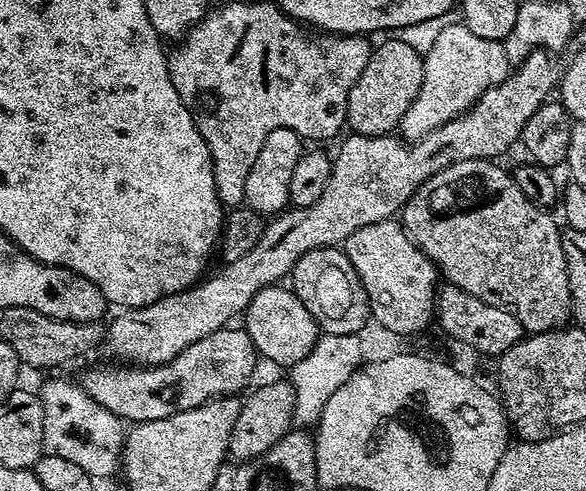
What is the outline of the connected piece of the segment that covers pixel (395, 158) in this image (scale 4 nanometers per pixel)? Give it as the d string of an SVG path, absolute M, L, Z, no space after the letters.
M541 50L538 52L532 52L526 57L525 60L519 61L517 70L509 71L508 77L498 86L494 86L490 90L486 90L476 99L476 105L473 108L468 109L464 115L454 118L450 122L446 122L442 126L438 126L432 132L428 132L420 140L414 140L411 142L405 142L399 135L389 134L386 136L357 136L355 134L349 135L349 140L345 142L340 148L340 153L335 153L332 161L332 173L330 174L330 182L326 182L326 190L322 190L322 198L318 198L318 202L314 202L314 206L306 206L305 208L297 208L295 206L289 207L287 210L279 213L275 218L269 219L264 226L264 233L262 238L258 238L258 242L254 242L254 246L250 250L246 250L246 254L242 254L242 258L238 258L234 262L224 264L220 266L220 269L213 274L212 277L209 275L207 278L201 279L199 282L192 285L192 287L182 290L181 292L172 292L168 296L164 296L158 302L153 304L147 304L145 308L130 308L121 311L121 316L116 316L112 320L112 325L109 323L106 328L106 349L108 352L120 362L127 362L132 366L151 366L154 364L165 364L170 362L174 358L178 358L178 354L182 354L182 350L186 350L186 346L194 346L194 342L198 342L202 338L206 338L206 334L214 334L214 330L222 330L223 328L229 327L233 323L232 320L239 317L243 312L248 309L249 302L254 298L254 294L258 294L258 290L263 288L270 288L281 283L280 280L291 273L293 266L298 262L298 258L302 258L302 254L306 254L310 250L315 248L335 248L343 245L344 241L350 238L350 234L354 234L354 230L362 230L362 226L370 226L374 222L382 222L383 220L393 219L403 209L404 205L411 200L415 192L422 187L422 185L429 183L434 173L443 172L445 168L453 167L459 160L487 160L489 158L500 158L496 156L504 156L512 147L523 137L524 127L526 122L530 122L530 114L534 114L534 110L538 110L538 106L545 103L549 99L548 96L553 95L554 89L558 84L558 68L552 65L552 60L547 51Z

